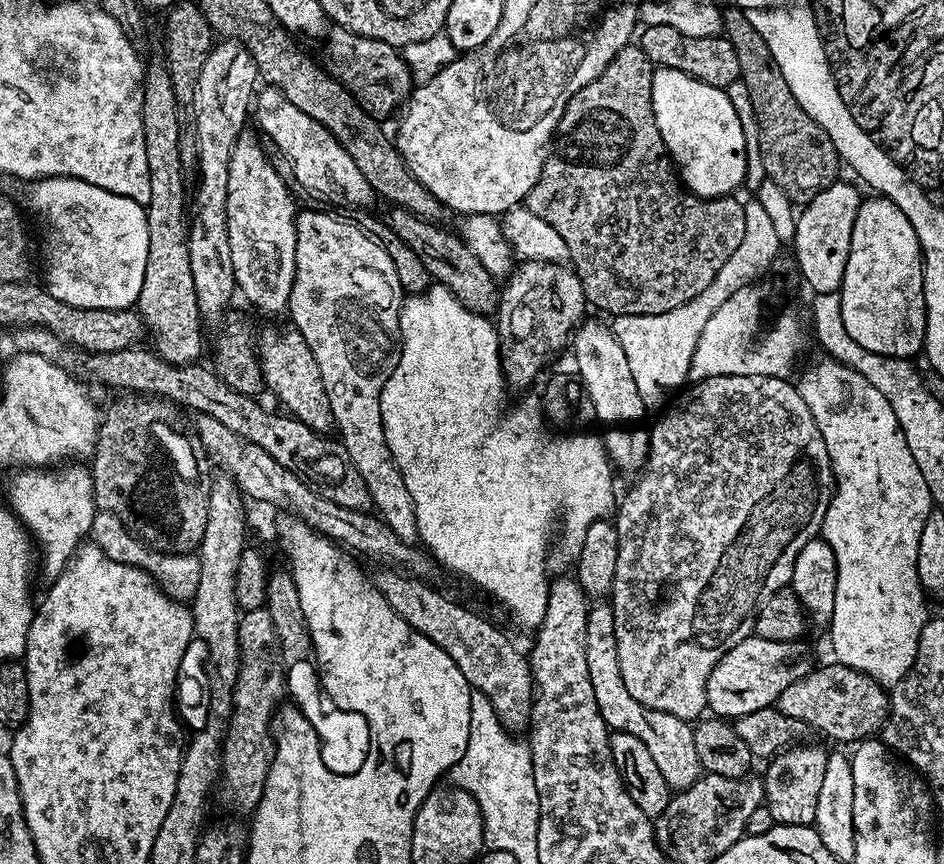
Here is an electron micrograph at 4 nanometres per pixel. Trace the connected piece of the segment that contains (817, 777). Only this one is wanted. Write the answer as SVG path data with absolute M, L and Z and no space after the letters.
M801 742L767 761L768 769L762 772L764 804L768 806L775 823L815 825L818 790L822 787L822 777L826 775L828 752L812 743Z

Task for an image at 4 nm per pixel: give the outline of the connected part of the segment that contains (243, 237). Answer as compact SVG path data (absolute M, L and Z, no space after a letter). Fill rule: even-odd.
M244 130L240 133L229 158L226 218L230 260L237 291L260 311L283 315L288 309L296 269L298 208L292 205L292 196L279 170L268 161L260 145L261 137L253 132ZM256 253L268 258L260 258Z

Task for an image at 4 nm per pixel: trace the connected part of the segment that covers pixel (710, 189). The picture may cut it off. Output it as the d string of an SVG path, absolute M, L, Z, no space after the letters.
M656 68L652 73L652 109L658 126L658 134L662 134L664 151L668 153L673 165L678 169L678 175L687 191L691 192L693 196L699 196L701 200L713 200L719 196L733 195L737 191L735 188L739 189L743 185L747 168L747 148L750 145L750 140L749 137L748 139L744 137L746 125L739 121L738 111L730 104L730 98L727 97L725 89L706 86L706 82L698 82L678 70Z

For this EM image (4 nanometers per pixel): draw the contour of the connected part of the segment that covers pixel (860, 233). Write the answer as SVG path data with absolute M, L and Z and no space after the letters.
M876 194L871 197L861 199L860 209L854 218L854 230L850 238L850 258L846 262L846 274L840 283L841 296L841 316L842 323L846 326L846 331L858 342L859 346L864 346L866 350L873 351L874 354L893 356L894 358L909 359L919 357L924 347L924 335L926 334L926 302L924 301L924 261L920 251L920 243L918 242L918 234L914 234L914 226L910 226L910 218L906 218L906 214L902 214L902 210L898 210L898 206L894 206L892 200L885 200L883 196Z

